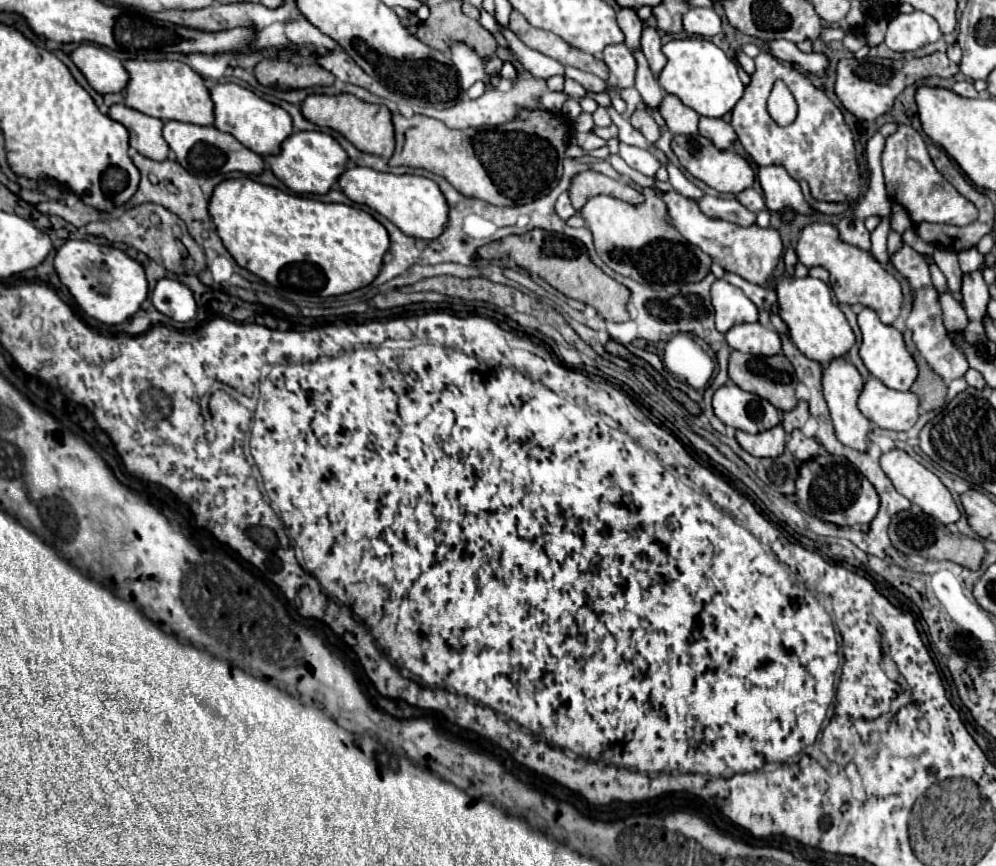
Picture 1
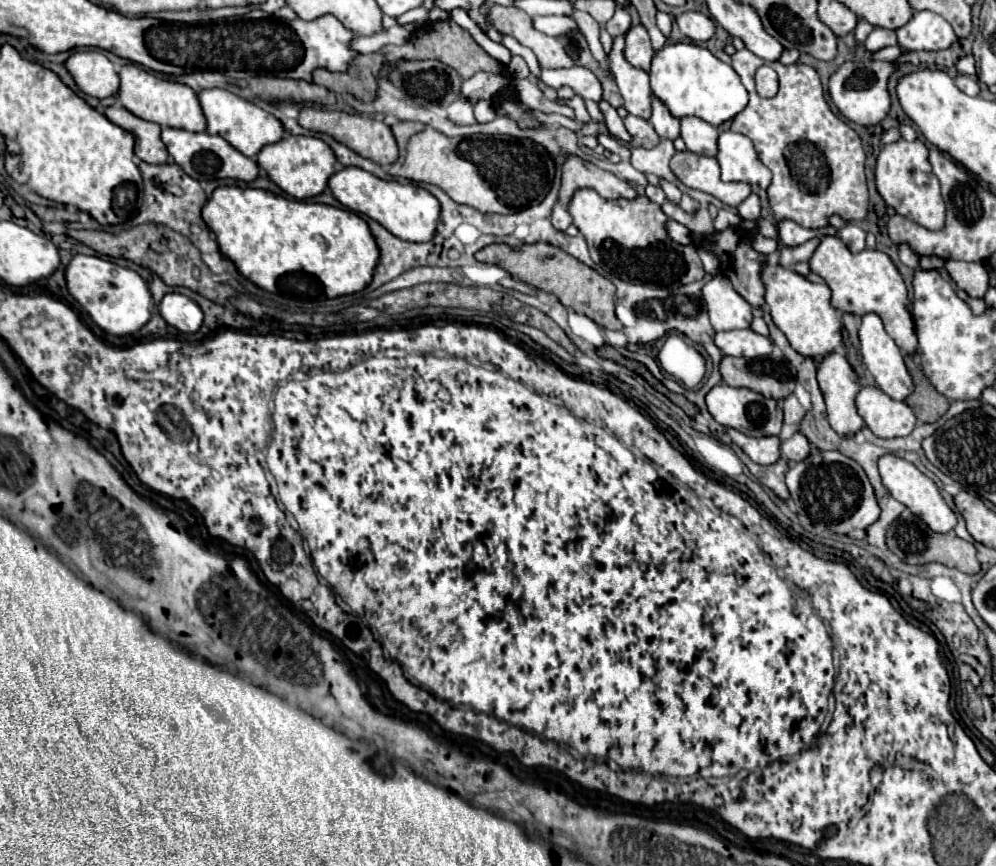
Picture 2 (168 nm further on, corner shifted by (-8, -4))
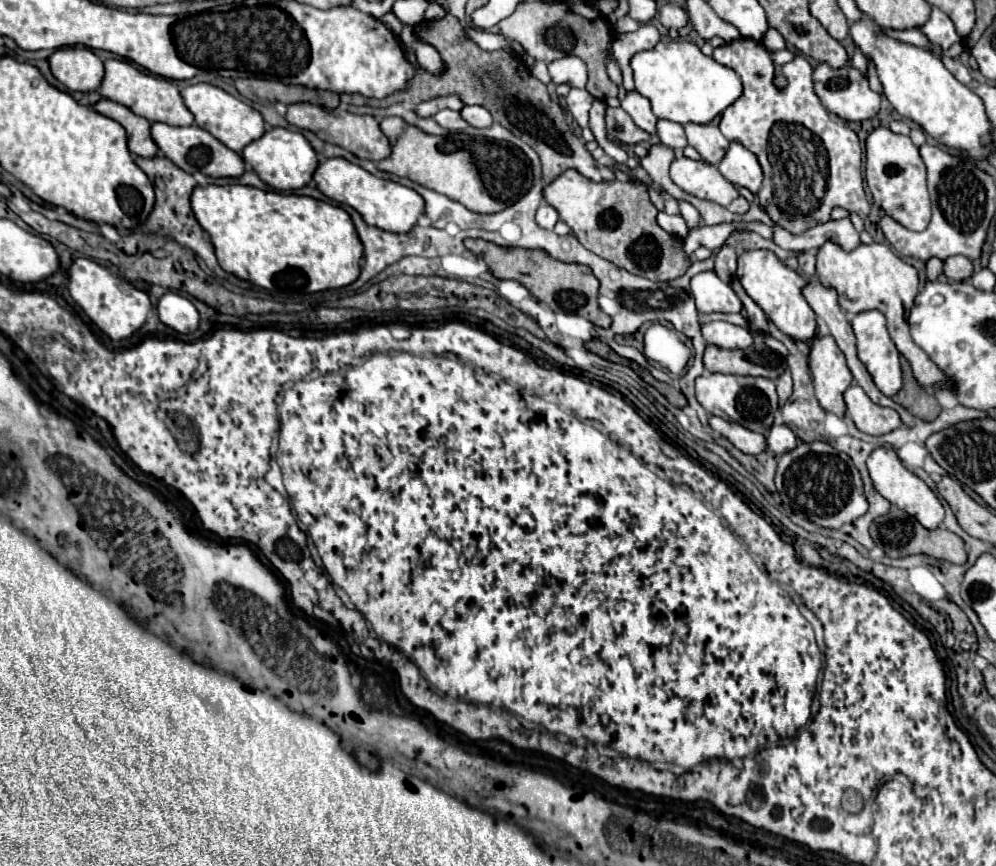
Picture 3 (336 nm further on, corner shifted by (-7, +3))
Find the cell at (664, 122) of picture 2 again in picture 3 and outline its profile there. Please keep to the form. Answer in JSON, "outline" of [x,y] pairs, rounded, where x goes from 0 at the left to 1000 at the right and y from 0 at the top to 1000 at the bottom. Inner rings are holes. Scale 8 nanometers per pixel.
{"outline":[[[662,139],[660,157],[666,166],[674,169],[676,173],[686,173],[690,169],[690,159],[688,159],[684,143],[678,143],[678,141],[672,141],[672,139]]]}

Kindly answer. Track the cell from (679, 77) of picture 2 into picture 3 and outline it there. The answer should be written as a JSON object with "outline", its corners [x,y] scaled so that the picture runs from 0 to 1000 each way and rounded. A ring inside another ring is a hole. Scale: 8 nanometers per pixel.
{"outline":[[[670,46],[656,58],[640,60],[634,81],[638,104],[654,118],[658,134],[680,143],[710,143],[744,111],[742,88],[688,46]]]}

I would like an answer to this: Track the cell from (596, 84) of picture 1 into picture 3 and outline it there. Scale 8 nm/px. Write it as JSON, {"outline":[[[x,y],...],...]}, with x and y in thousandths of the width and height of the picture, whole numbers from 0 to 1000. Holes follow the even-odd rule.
{"outline":[[[567,65],[551,74],[551,85],[557,97],[571,97],[577,102],[587,102],[589,76],[579,65]]]}

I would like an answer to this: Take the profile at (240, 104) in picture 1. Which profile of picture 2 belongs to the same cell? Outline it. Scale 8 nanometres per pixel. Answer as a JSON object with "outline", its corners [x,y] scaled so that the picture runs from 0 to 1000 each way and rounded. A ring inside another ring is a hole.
{"outline":[[[205,103],[199,107],[199,114],[203,119],[203,126],[205,126],[205,133],[209,140],[209,154],[225,158],[229,165],[233,165],[241,177],[245,177],[249,181],[257,181],[265,167],[279,165],[287,154],[281,137],[277,137],[275,133],[267,130],[259,121],[255,121],[227,103]]]}

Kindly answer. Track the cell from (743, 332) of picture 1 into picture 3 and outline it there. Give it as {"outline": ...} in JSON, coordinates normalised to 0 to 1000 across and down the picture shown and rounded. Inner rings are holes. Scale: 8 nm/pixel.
{"outline":[[[712,372],[704,376],[704,386],[710,397],[722,402],[752,402],[756,397],[756,388],[750,379],[732,374],[732,372]]]}

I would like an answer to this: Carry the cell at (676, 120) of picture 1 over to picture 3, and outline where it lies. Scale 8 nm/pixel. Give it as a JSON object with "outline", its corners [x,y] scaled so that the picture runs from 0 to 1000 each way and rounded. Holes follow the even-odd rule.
{"outline":[[[690,143],[688,155],[692,166],[706,180],[712,189],[722,189],[730,178],[732,162],[722,152],[720,145],[714,143]]]}

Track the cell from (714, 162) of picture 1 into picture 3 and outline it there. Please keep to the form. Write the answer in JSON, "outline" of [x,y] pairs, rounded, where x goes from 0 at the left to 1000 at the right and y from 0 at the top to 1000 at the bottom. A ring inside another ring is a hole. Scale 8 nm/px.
{"outline":[[[688,180],[676,185],[674,208],[690,224],[726,238],[732,238],[742,226],[740,217],[724,203],[720,192],[712,187],[700,187]]]}

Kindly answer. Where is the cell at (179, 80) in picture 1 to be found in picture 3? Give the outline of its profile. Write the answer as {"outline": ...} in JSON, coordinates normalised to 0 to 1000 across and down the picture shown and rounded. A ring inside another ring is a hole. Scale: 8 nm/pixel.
{"outline":[[[105,69],[103,76],[105,76],[105,88],[103,88],[103,97],[97,104],[103,113],[128,122],[134,132],[148,136],[150,141],[166,141],[170,145],[194,143],[194,132],[184,120],[180,102],[172,97],[170,92],[154,88],[154,85],[146,85],[126,69]]]}

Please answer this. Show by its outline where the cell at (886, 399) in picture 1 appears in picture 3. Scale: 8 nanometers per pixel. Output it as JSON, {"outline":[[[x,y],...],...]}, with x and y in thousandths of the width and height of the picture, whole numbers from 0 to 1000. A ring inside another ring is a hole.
{"outline":[[[852,446],[846,455],[850,478],[856,483],[862,499],[885,503],[905,492],[905,483],[897,471],[881,469],[862,446]]]}

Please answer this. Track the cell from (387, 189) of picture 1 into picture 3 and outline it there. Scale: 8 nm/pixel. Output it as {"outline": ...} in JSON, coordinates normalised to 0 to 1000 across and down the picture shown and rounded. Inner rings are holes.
{"outline":[[[328,182],[328,185],[320,187],[320,192],[314,201],[314,208],[318,210],[318,217],[328,229],[332,229],[338,236],[356,240],[368,259],[379,261],[389,268],[399,268],[399,270],[411,268],[427,240],[425,229],[417,219],[403,215],[399,210],[393,210],[393,208],[379,206],[379,203],[370,201],[368,196],[348,187],[346,182]]]}

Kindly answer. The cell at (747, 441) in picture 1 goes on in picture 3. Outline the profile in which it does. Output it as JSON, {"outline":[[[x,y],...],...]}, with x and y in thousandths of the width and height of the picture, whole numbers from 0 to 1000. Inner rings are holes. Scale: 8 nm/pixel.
{"outline":[[[714,480],[712,483],[712,492],[722,499],[724,503],[728,503],[730,508],[734,508],[734,513],[738,513],[738,517],[742,517],[744,522],[750,524],[762,524],[768,520],[768,503],[754,499],[738,487],[730,487],[722,480]]]}

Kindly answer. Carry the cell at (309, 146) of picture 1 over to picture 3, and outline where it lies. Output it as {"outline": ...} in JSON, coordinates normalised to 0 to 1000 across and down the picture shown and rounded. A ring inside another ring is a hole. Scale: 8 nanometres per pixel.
{"outline":[[[270,148],[260,162],[254,162],[248,166],[248,171],[242,173],[242,180],[246,189],[272,217],[276,219],[298,219],[304,217],[318,194],[318,180],[312,166],[300,155],[292,152],[288,148]]]}

